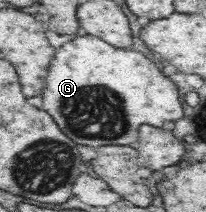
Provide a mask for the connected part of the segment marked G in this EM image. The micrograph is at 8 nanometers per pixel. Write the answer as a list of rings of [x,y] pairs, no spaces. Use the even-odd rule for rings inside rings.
[[[92,35],[76,37],[57,48],[48,70],[47,88],[43,92],[43,110],[47,110],[57,120],[59,128],[77,144],[93,148],[115,144],[129,146],[137,142],[141,124],[161,128],[165,122],[175,122],[183,118],[183,104],[177,84],[169,78],[163,78],[149,58],[132,48],[117,48]]]

